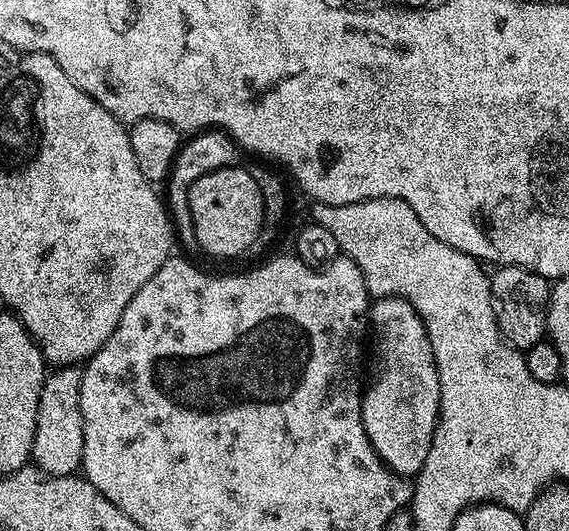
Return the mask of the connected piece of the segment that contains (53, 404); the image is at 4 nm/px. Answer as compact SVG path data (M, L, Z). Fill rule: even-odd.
M59 367L48 372L37 403L37 427L33 435L31 461L49 477L70 477L80 472L83 464L83 416L81 415L81 379L79 367Z

